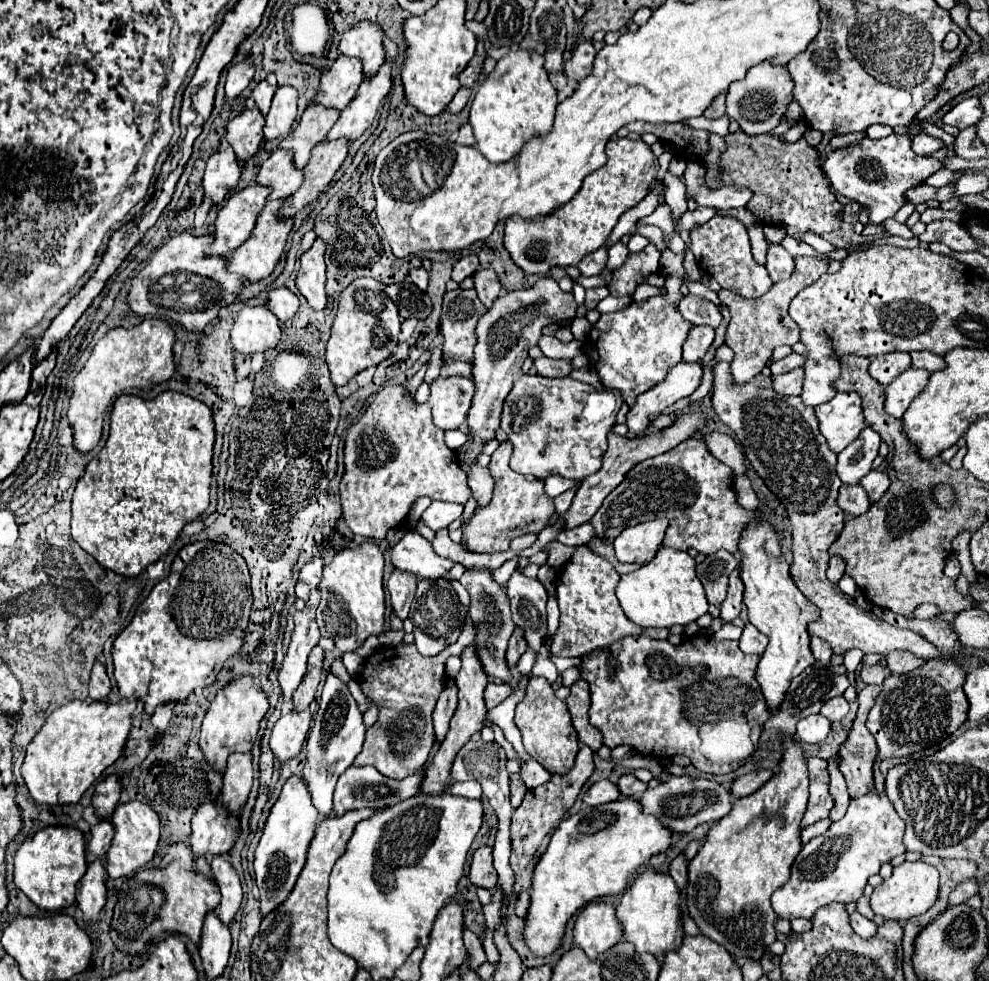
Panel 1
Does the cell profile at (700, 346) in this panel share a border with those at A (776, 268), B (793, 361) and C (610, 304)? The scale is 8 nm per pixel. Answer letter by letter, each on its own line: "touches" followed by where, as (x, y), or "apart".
A: apart
B: apart
C: apart

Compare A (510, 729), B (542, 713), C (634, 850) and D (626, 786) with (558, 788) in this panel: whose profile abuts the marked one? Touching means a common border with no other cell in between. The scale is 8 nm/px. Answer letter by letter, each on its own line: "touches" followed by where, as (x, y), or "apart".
A: apart
B: touches (571, 765)
C: touches (558, 825)
D: apart

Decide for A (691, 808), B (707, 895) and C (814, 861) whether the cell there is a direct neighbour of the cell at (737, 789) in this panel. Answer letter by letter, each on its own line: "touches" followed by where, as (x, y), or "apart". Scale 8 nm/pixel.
A: touches (730, 792)
B: touches (757, 789)
C: apart

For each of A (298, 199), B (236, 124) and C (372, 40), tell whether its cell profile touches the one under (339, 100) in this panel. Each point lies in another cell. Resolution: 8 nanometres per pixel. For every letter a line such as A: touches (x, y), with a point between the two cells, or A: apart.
A: apart
B: apart
C: touches (359, 62)

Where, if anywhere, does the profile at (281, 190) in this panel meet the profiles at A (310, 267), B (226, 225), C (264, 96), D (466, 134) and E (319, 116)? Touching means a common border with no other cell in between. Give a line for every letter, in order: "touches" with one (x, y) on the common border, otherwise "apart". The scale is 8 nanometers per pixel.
A: apart
B: touches (266, 187)
C: apart
D: apart
E: touches (291, 158)

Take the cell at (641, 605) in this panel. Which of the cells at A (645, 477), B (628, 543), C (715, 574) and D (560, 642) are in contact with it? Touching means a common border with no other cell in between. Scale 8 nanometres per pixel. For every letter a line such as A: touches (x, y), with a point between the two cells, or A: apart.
A: touches (673, 548)
B: touches (653, 557)
C: touches (701, 584)
D: touches (630, 619)

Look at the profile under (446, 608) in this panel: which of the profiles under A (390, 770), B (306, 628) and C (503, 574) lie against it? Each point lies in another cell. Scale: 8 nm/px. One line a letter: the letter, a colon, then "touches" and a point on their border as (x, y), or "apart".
A: touches (459, 635)
B: apart
C: apart

